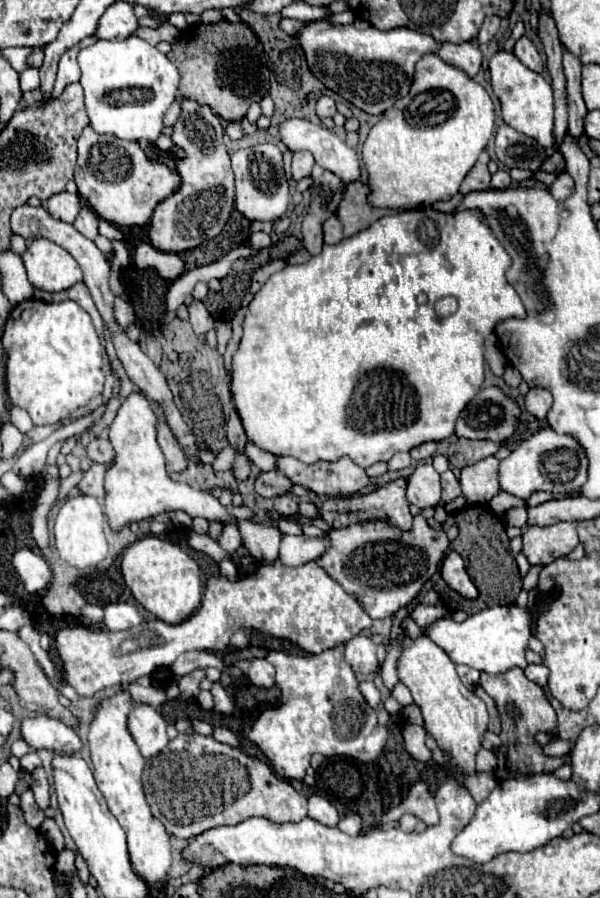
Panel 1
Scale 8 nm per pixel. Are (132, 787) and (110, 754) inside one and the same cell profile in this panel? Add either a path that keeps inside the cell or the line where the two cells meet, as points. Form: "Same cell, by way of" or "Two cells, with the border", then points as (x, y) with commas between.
Same cell, by way of (125, 779)

